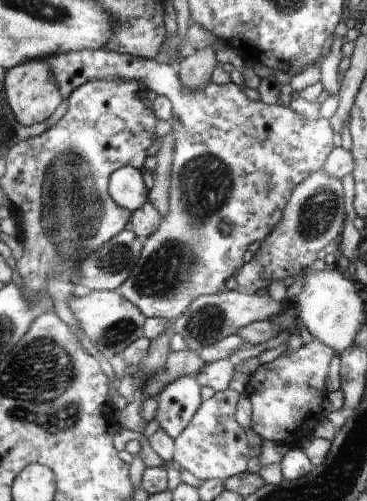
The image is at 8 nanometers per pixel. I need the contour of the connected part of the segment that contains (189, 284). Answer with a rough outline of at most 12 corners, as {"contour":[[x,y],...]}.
{"contour":[[109,50],[47,57],[66,99],[172,102],[169,210],[116,291],[174,320],[240,273],[333,130]]}

